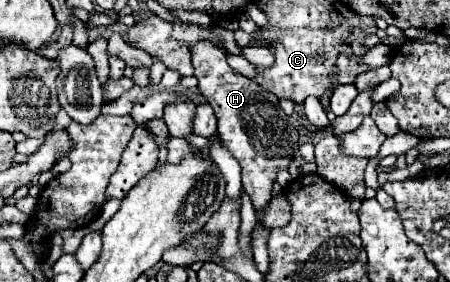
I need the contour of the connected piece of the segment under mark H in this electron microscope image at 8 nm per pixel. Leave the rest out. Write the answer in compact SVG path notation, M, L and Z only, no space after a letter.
M199 42L191 50L193 68L199 80L199 94L211 104L219 120L217 134L225 148L241 164L243 190L249 194L255 212L269 206L273 198L273 184L279 170L287 170L299 150L299 134L279 106L279 98L257 86L253 80L237 74L225 60L225 52L211 42Z

